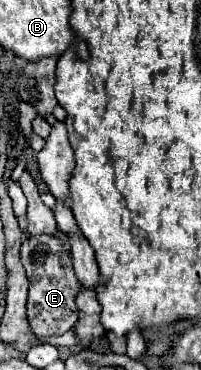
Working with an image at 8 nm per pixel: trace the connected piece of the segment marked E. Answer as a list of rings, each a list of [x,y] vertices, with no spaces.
[[[49,234],[31,236],[21,246],[21,260],[29,278],[27,316],[35,336],[49,338],[71,330],[79,320],[79,308],[75,304],[75,298],[79,294],[79,280],[73,272],[71,252],[63,246],[63,240]]]

